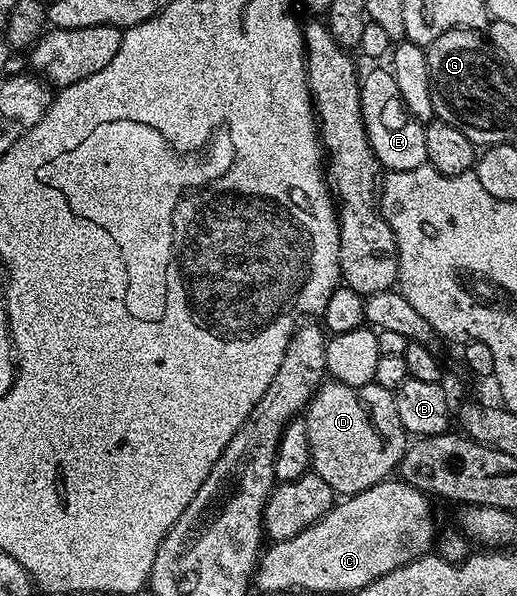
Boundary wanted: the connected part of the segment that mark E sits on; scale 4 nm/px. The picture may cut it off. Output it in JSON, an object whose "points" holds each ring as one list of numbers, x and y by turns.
{"points":[[385,66,370,67,373,69,366,76,364,73,361,80,361,117,367,130,367,138,382,169,391,172,415,170,427,161,425,124,416,120,407,110,399,94,399,86,395,86,392,71,388,67,381,67]]}

